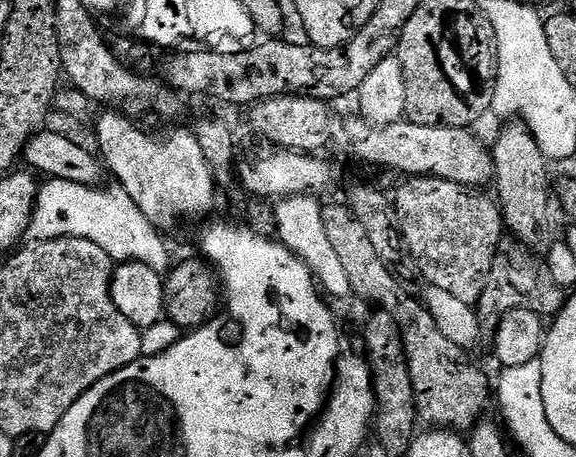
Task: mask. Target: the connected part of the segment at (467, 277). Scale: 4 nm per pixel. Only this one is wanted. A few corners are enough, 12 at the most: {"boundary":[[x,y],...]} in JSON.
{"boundary":[[434,176],[397,188],[426,285],[476,305],[503,239],[500,207]]}

